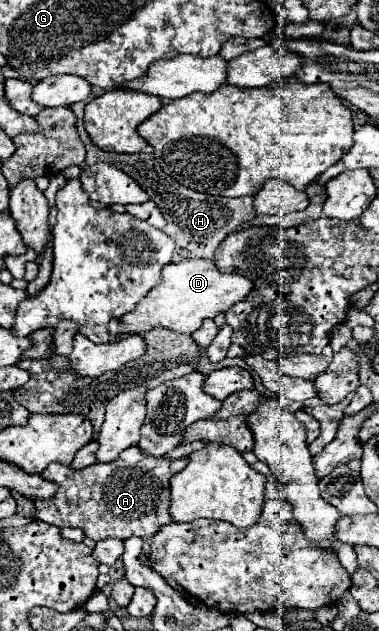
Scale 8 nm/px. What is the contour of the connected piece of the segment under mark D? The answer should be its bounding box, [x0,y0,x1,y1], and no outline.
[121,258,253,334]

